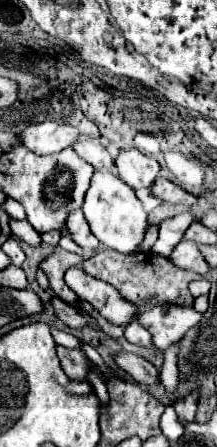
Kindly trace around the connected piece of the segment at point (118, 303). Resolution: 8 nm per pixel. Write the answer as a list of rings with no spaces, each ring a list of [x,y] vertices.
[[[68,268],[64,274],[64,282],[80,300],[90,302],[112,324],[124,326],[136,314],[136,308],[128,300],[122,300],[112,286],[88,276],[82,268]]]

